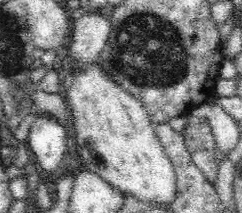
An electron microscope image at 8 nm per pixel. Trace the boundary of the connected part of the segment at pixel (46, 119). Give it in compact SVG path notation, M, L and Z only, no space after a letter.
M34 115L27 141L34 152L37 167L41 171L56 172L67 152L67 127L52 116Z

